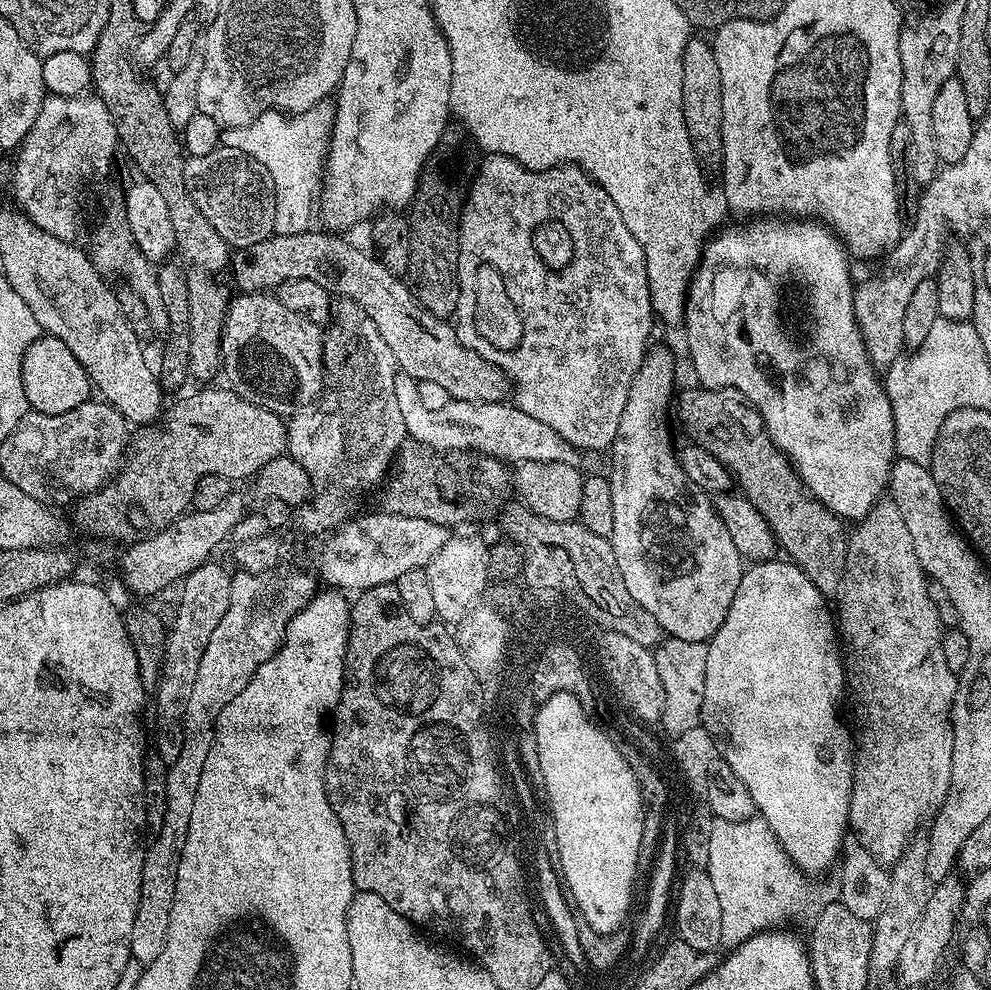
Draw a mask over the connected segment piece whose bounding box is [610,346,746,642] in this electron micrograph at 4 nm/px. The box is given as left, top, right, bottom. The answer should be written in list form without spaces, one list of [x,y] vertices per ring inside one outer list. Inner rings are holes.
[[[649,347],[644,357],[644,363],[640,365],[640,373],[632,380],[632,389],[626,398],[626,410],[622,410],[622,422],[618,422],[618,434],[610,449],[610,457],[612,456],[610,494],[614,496],[614,530],[610,539],[616,559],[616,568],[622,574],[622,582],[626,582],[626,590],[630,590],[630,598],[634,598],[634,602],[638,606],[642,606],[642,610],[654,614],[658,626],[668,636],[682,638],[686,642],[707,642],[718,630],[718,626],[722,626],[722,622],[730,610],[730,602],[734,602],[734,594],[744,577],[746,564],[738,554],[738,546],[734,546],[734,541],[731,540],[730,532],[726,530],[722,518],[716,512],[713,497],[695,482],[688,480],[687,474],[683,472],[677,457],[674,455],[674,450],[672,454],[672,436],[668,433],[668,416],[670,420],[670,405],[674,400],[672,379],[675,376],[671,354],[664,348]]]

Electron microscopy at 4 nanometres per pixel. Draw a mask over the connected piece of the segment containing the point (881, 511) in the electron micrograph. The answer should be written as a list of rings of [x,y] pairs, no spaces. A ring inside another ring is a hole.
[[[882,498],[851,529],[848,536],[848,557],[844,567],[844,579],[838,593],[840,609],[835,609],[834,616],[838,621],[838,640],[842,645],[844,669],[852,681],[852,696],[855,700],[856,724],[859,725],[860,761],[857,769],[856,794],[853,797],[852,809],[848,815],[848,826],[851,835],[856,835],[855,843],[865,848],[878,863],[891,866],[896,859],[913,843],[916,831],[923,829],[942,806],[946,794],[950,790],[950,766],[954,758],[954,734],[952,733],[952,703],[956,693],[957,673],[947,665],[945,652],[946,642],[940,633],[942,617],[939,610],[930,602],[928,589],[929,577],[924,575],[924,568],[918,562],[918,554],[914,554],[914,541],[910,538],[910,530],[906,530],[906,522],[898,506],[894,506],[891,498]]]

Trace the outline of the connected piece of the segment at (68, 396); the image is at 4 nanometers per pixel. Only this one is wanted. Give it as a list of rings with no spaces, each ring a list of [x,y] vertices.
[[[47,334],[39,336],[22,358],[22,386],[26,390],[29,409],[42,414],[66,414],[66,410],[85,404],[94,392],[86,370],[78,358],[70,354],[70,346]]]

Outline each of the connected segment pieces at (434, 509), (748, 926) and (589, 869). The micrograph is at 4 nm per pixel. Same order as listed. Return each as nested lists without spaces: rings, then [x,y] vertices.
[[[408,438],[391,465],[383,507],[399,516],[426,518],[426,522],[445,526],[468,524],[499,513],[513,488],[513,473],[502,460],[478,452],[439,452]]]
[[[762,818],[742,822],[715,819],[706,871],[710,882],[714,882],[718,906],[722,906],[720,943],[729,949],[746,943],[759,932],[787,925],[784,923],[802,915],[812,900],[809,877],[784,853],[774,830]]]
[[[554,693],[542,706],[540,761],[542,762],[544,773],[548,775],[548,790],[553,805],[556,808],[554,824],[556,825],[558,863],[560,863],[558,868],[563,875],[567,895],[570,897],[579,919],[590,922],[593,928],[599,932],[612,934],[617,931],[624,913],[632,908],[631,898],[634,895],[634,886],[631,884],[630,878],[628,878],[628,864],[636,864],[636,784],[628,784],[628,772],[626,772],[626,768],[620,768],[619,758],[614,758],[612,752],[613,744],[607,744],[607,741],[603,737],[604,729],[593,724],[586,718],[577,699],[572,700],[573,697],[568,695],[561,696],[559,693]]]

